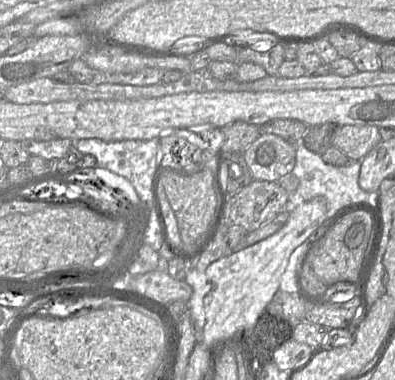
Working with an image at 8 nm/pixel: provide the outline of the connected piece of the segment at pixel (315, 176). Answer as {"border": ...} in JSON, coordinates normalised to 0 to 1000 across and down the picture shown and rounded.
{"border":[[[770,374],[749,382],[749,434],[739,455],[757,471],[749,526],[780,529],[818,518],[828,532],[828,574],[861,555],[906,537],[944,529],[947,505],[919,500],[909,484],[914,421],[889,421],[873,437],[846,437],[825,429],[813,408],[777,389]]]}

